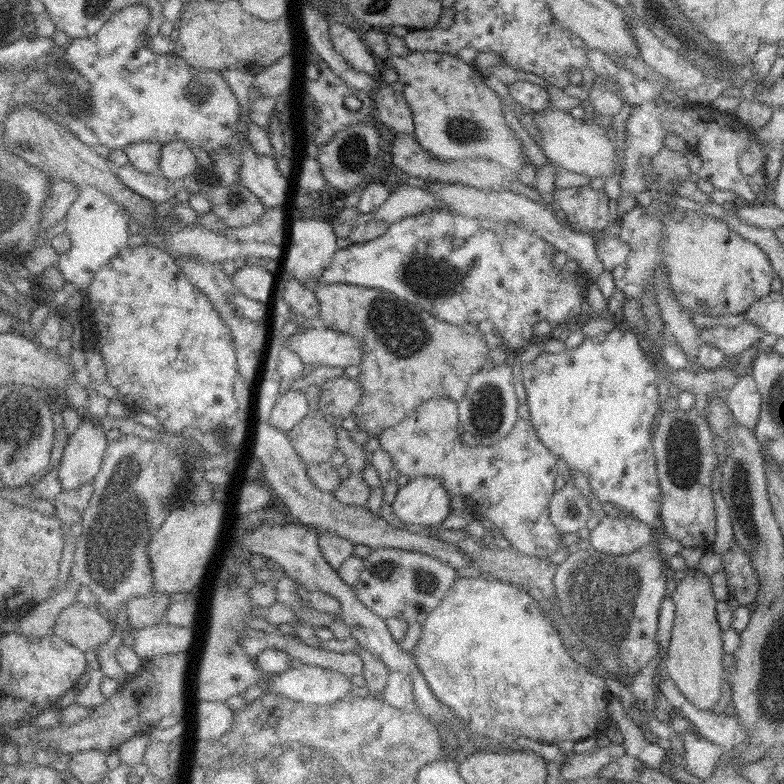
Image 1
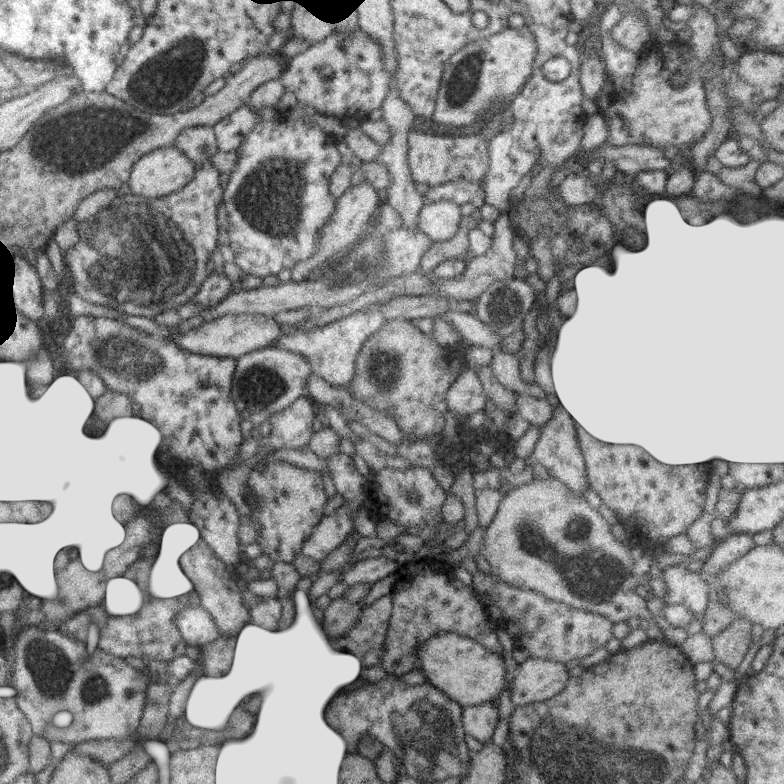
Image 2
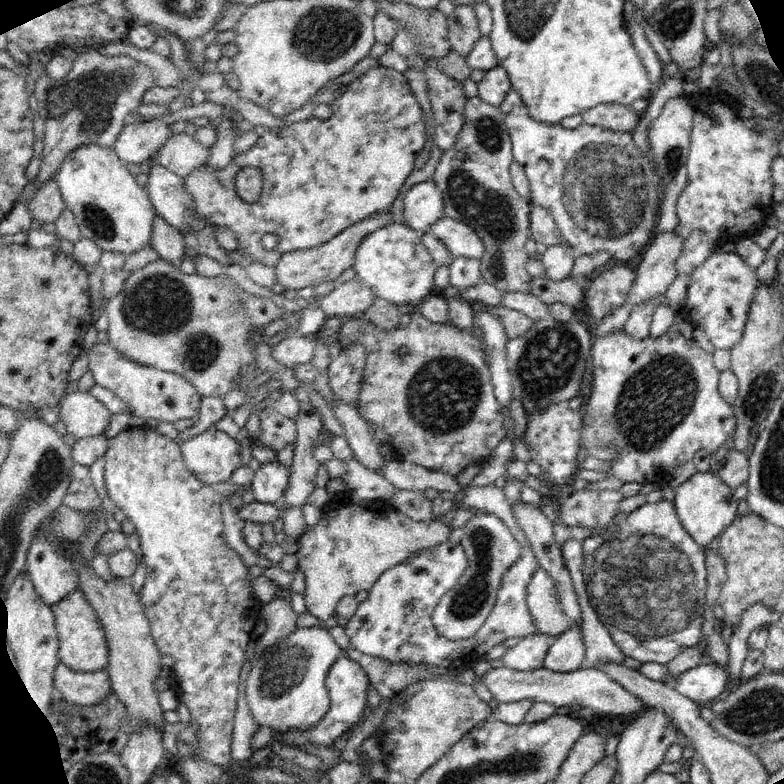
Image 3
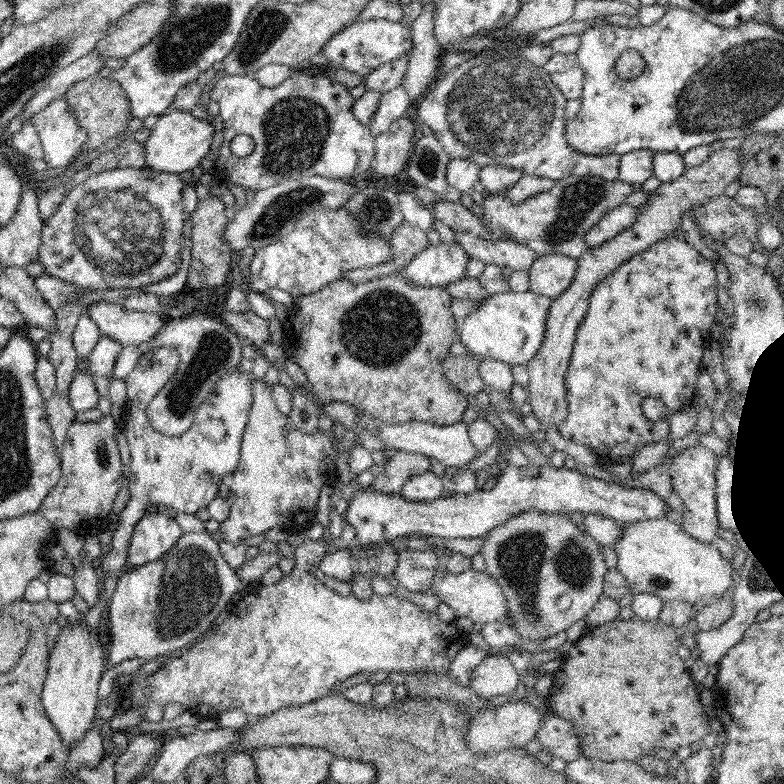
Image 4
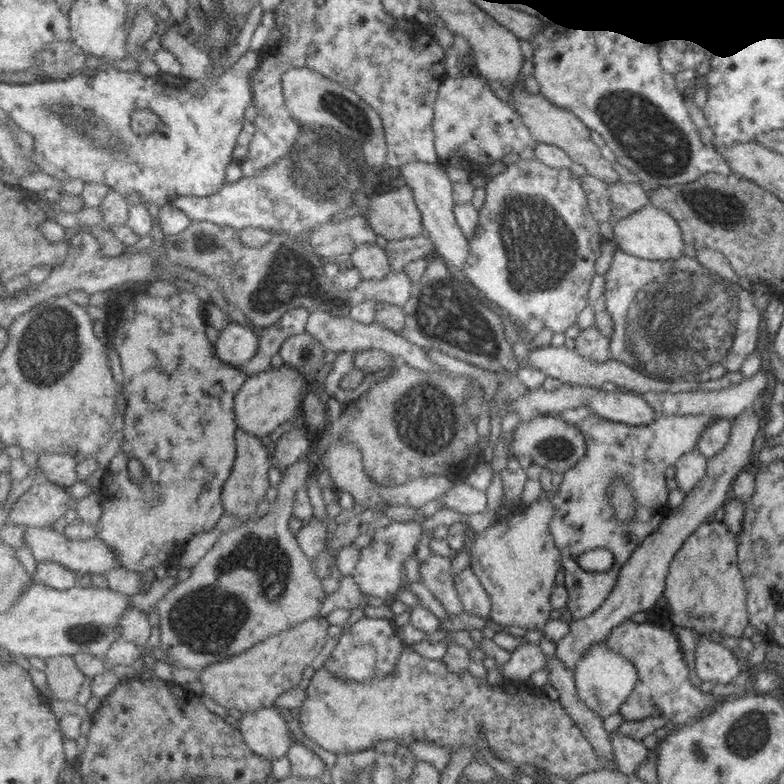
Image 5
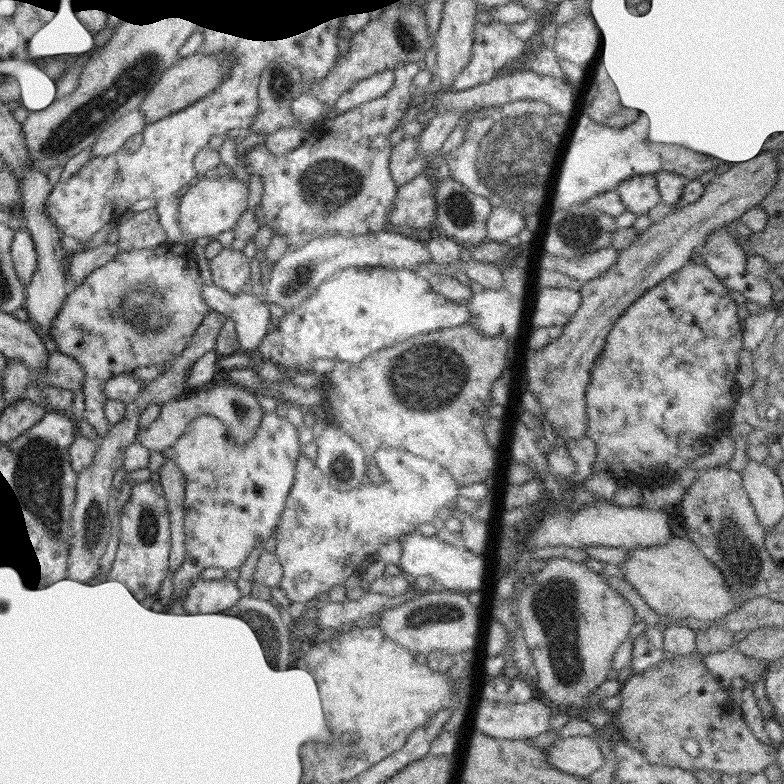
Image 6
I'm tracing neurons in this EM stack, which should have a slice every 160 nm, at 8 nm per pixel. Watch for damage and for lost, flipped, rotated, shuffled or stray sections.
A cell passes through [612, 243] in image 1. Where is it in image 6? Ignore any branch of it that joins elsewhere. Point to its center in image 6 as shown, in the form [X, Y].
[252, 318]

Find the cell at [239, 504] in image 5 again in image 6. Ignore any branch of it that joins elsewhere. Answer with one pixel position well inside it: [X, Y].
[557, 374]

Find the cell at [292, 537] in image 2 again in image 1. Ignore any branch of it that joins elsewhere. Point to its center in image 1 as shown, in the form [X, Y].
[510, 484]

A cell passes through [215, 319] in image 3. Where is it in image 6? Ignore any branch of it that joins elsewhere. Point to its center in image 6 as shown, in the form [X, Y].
[572, 621]

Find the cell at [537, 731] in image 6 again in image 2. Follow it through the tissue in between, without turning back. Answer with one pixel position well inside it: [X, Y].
[538, 680]

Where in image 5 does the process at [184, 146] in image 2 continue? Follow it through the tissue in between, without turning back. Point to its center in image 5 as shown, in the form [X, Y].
[625, 198]

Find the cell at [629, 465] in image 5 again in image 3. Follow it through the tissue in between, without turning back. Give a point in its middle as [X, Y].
[394, 623]

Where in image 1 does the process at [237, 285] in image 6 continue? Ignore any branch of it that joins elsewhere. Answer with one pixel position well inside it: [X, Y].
[586, 208]

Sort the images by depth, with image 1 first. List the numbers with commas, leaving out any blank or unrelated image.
1, 6, 4, 3, 5, 2

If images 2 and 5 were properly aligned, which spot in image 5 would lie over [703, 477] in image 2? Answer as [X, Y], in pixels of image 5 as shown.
[97, 516]

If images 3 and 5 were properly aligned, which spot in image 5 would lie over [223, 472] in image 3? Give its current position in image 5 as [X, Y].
[390, 641]

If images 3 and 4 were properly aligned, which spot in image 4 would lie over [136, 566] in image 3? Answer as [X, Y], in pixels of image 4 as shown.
[347, 689]

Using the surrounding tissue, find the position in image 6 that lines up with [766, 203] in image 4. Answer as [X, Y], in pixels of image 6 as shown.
[781, 228]

